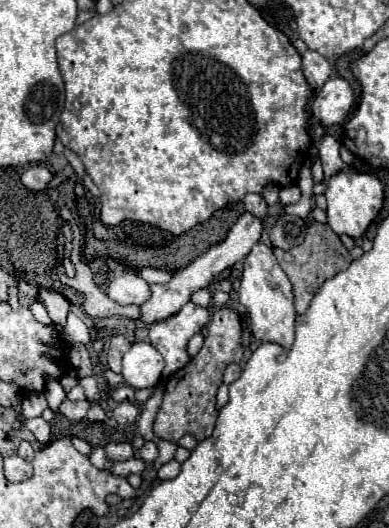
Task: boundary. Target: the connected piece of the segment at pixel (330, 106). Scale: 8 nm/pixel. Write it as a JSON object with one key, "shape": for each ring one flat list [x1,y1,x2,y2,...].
{"shape":[[335,77,323,85,311,109,313,117,321,119,323,125,337,125,345,121,353,105,355,105,355,95,349,81,345,81,343,77]]}

